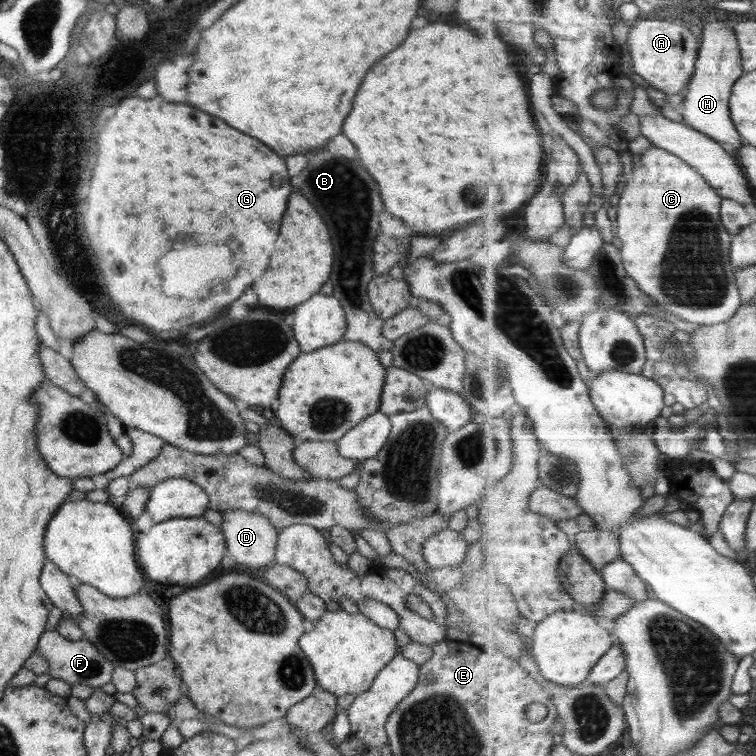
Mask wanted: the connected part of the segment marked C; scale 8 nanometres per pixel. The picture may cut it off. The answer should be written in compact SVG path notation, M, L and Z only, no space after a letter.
M658 146L646 150L646 152L640 156L639 162L636 164L634 163L633 170L632 179L624 188L624 193L622 193L616 221L618 226L617 236L618 239L623 242L621 253L628 274L632 278L635 278L642 288L646 288L646 294L654 296L654 299L658 299L658 303L665 306L666 310L670 310L676 316L688 322L710 325L732 320L736 316L736 313L743 307L743 299L741 296L741 287L737 283L737 271L731 259L734 235L726 228L721 213L724 197L718 192L715 186L712 186L710 182L706 180L705 175L697 168L690 166L690 163L680 158L680 156Z

